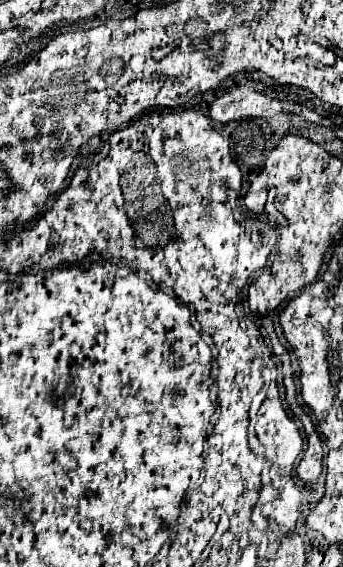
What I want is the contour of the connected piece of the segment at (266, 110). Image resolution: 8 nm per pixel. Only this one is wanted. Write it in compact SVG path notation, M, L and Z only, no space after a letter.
M252 86L228 90L228 94L222 94L222 98L210 106L210 118L223 124L248 118L274 118L276 114L278 106L274 106L270 98L262 98L262 92L252 90Z

